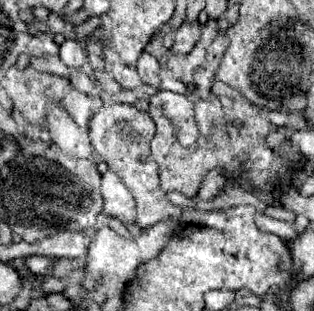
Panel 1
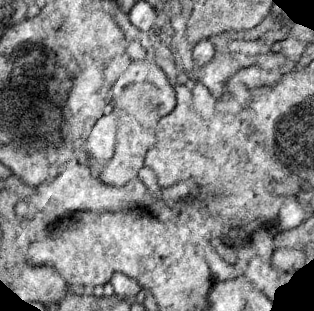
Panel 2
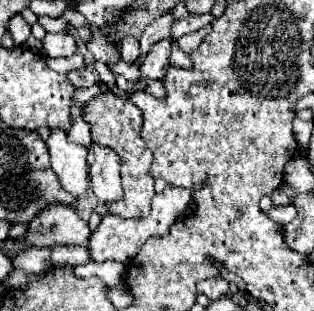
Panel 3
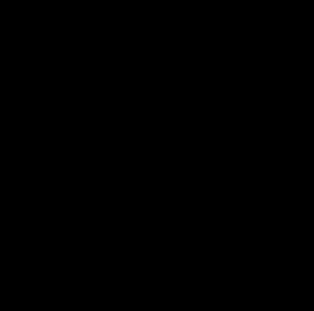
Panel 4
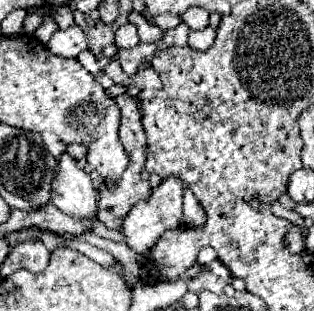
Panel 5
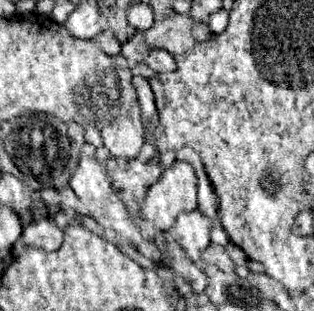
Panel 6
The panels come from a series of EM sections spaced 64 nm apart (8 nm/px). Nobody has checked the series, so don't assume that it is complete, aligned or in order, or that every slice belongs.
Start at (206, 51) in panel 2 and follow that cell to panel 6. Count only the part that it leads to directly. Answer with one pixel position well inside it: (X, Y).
(141, 16)

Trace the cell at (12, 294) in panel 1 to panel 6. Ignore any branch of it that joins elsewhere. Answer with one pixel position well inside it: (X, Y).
(4, 226)

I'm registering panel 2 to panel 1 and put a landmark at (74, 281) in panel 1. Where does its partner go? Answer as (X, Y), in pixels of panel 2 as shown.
(10, 201)

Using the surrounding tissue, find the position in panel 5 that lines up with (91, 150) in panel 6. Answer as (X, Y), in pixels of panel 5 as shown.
(77, 169)

